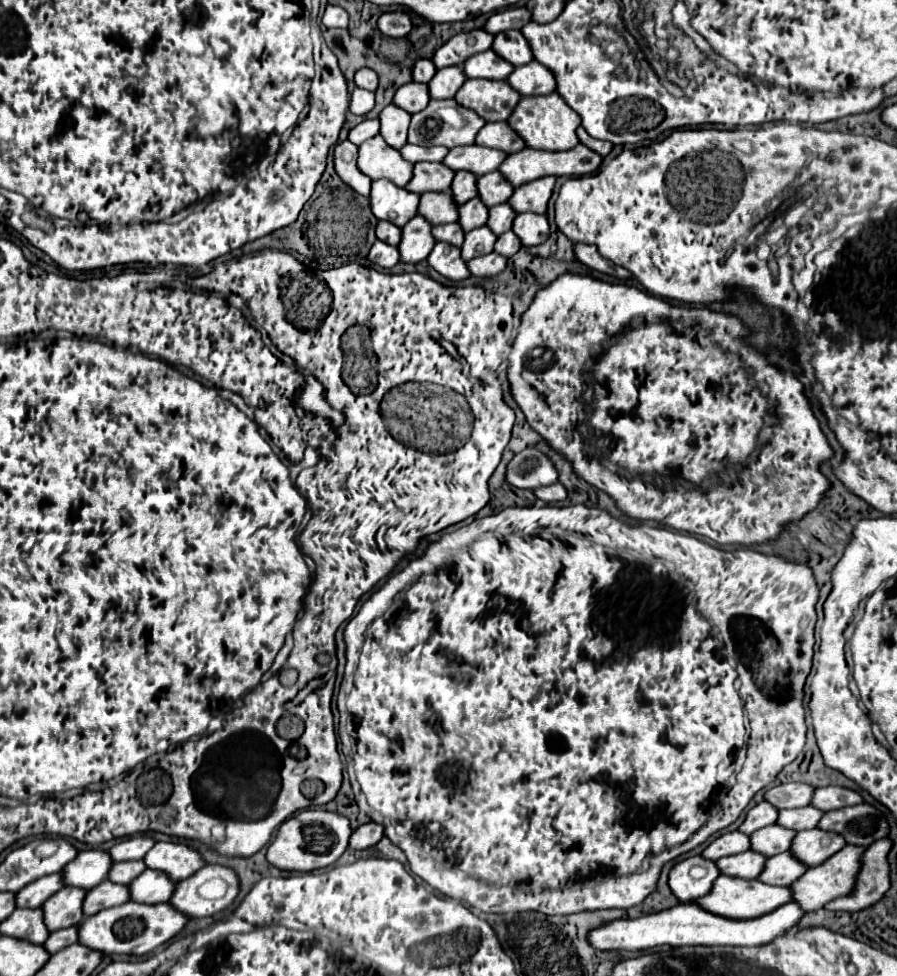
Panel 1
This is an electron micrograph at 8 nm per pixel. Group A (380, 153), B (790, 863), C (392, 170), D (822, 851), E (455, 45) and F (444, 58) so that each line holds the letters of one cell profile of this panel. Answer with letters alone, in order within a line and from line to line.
A C
B
D
E F

